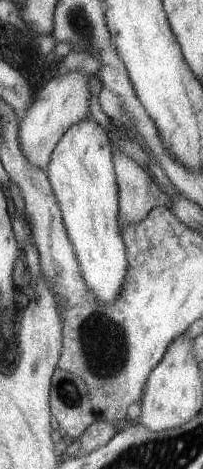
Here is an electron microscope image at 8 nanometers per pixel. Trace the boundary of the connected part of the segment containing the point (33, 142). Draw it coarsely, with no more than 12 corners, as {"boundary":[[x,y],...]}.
{"boundary":[[53,76],[19,121],[27,160],[47,170],[65,131],[90,116],[90,77]]}

